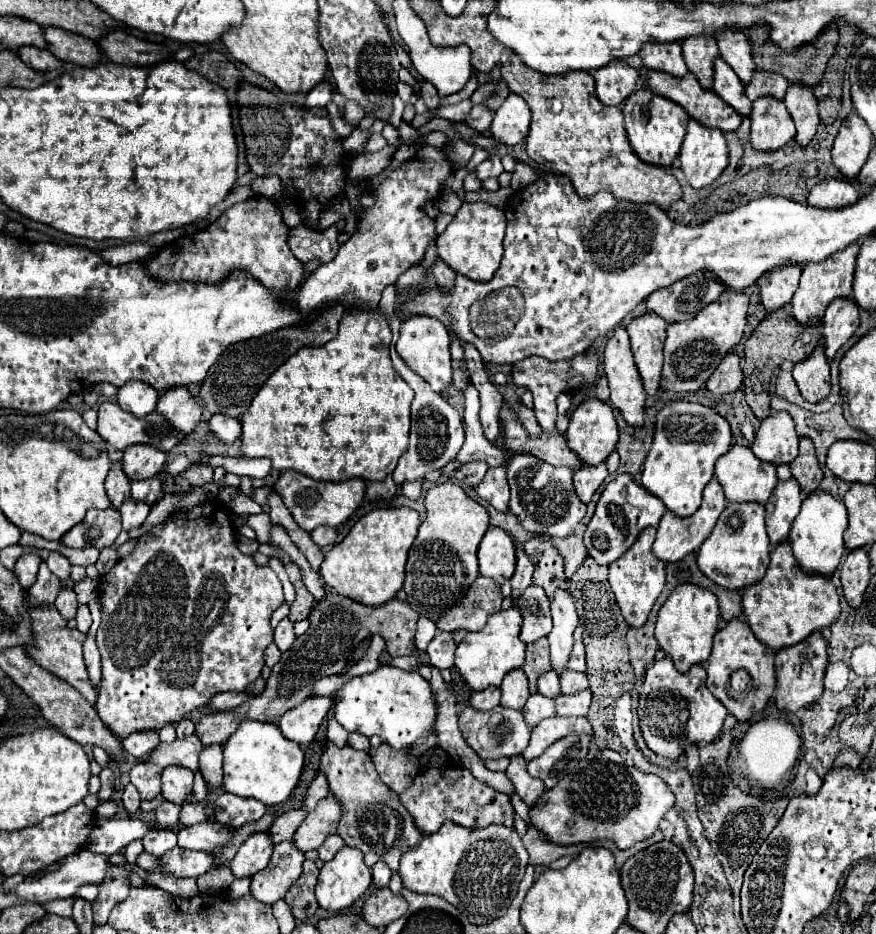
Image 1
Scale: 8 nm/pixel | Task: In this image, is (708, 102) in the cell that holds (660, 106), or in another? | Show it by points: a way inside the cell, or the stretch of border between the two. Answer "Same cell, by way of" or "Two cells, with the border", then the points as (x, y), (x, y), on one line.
Two cells, with the border (647, 86), (656, 95), (662, 95), (662, 97), (667, 97), (678, 103), (691, 118)

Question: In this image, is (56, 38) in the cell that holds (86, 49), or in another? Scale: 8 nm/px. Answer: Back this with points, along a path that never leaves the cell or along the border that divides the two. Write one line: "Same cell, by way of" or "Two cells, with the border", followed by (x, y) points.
Same cell, by way of (71, 42)

